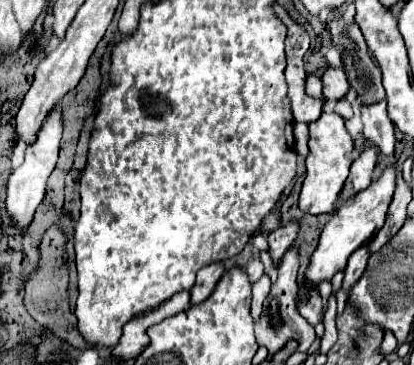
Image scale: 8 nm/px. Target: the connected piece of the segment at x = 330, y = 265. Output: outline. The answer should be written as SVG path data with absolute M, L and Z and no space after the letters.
M390 165L386 167L378 179L374 179L370 183L368 189L360 191L358 195L350 197L348 201L344 201L338 209L338 213L334 213L334 217L326 223L324 231L322 231L322 237L320 237L320 243L312 255L312 261L310 261L310 267L306 271L306 279L310 283L320 283L324 279L332 279L338 271L344 271L346 269L346 263L348 263L348 257L360 249L362 245L370 243L370 239L382 229L384 225L384 219L386 219L386 211L388 211L388 205L394 197L394 189L396 189L396 167Z

